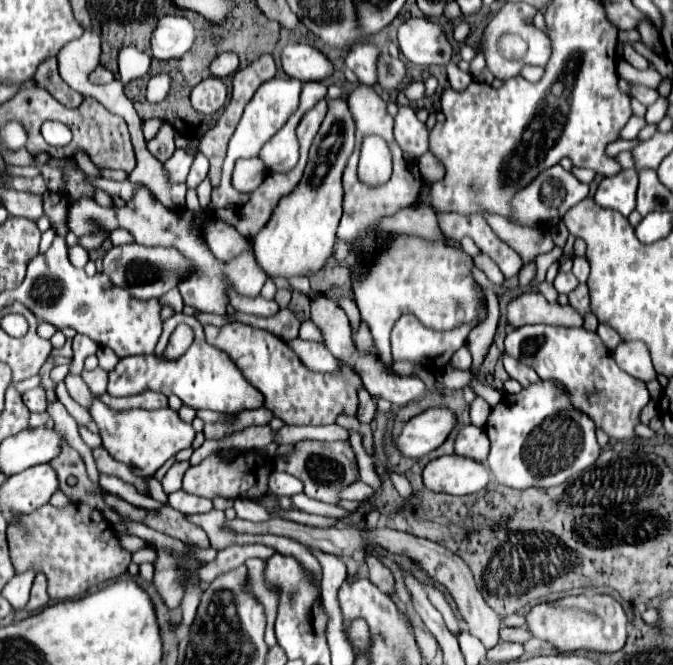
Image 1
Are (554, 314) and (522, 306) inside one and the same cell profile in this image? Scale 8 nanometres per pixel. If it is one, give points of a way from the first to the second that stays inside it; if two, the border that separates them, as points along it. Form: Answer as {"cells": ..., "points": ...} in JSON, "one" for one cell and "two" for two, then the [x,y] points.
{"cells":"one","points":[[538,310]]}

